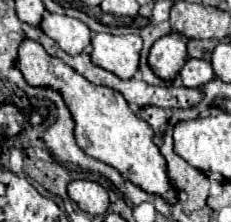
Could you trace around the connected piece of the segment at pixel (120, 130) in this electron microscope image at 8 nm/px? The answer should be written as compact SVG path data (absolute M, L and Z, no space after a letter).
M24 39L20 45L18 63L24 79L32 87L56 89L64 97L64 103L68 105L74 119L74 139L86 155L114 167L124 179L132 181L146 193L160 195L170 205L178 201L178 187L168 177L166 159L162 157L158 145L152 141L152 127L130 111L126 99L118 91L102 85L92 85L64 61L50 57L40 43L30 39Z

